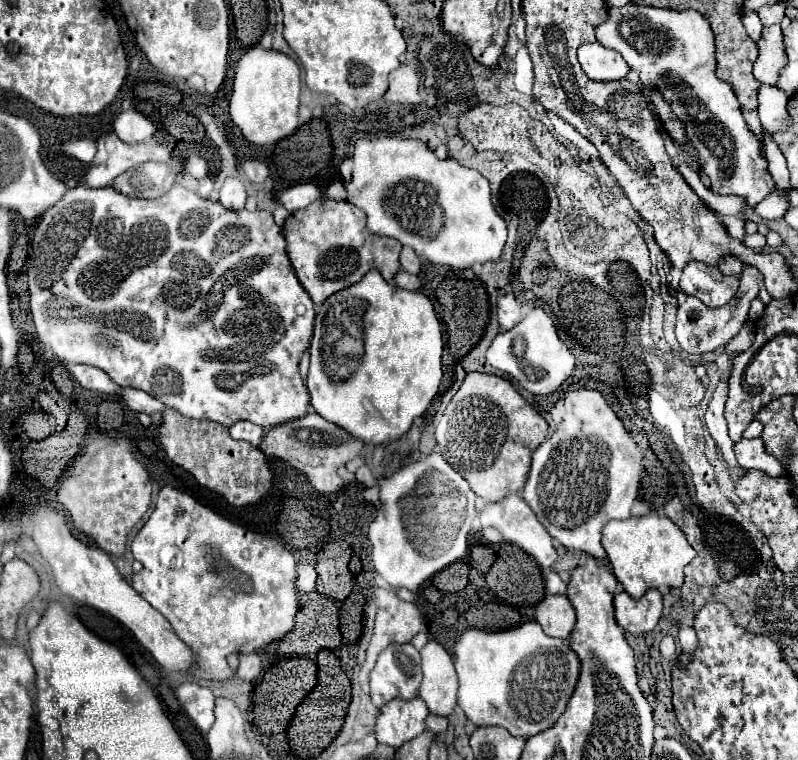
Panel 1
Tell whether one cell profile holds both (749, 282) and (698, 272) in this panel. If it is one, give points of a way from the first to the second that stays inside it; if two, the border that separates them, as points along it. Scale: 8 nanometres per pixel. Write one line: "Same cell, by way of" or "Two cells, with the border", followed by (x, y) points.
Two cells, with the border (690, 296), (697, 297), (708, 307), (721, 307), (734, 298), (737, 286), (739, 286), (740, 276)

